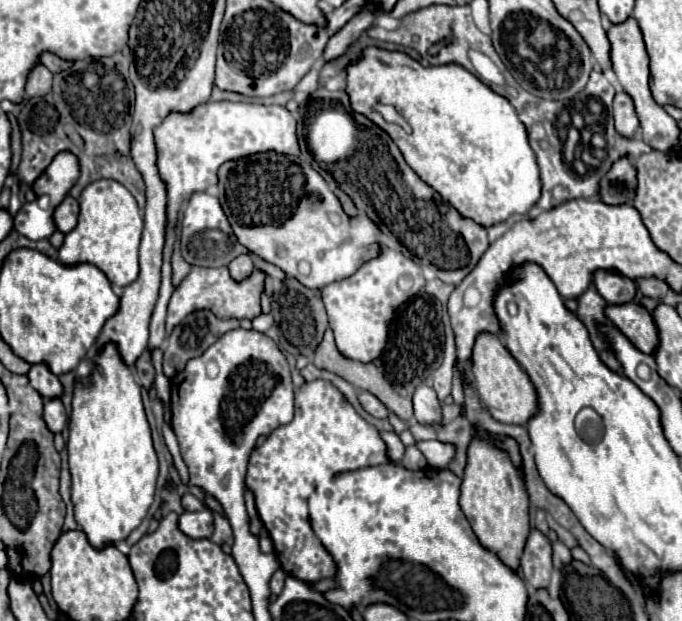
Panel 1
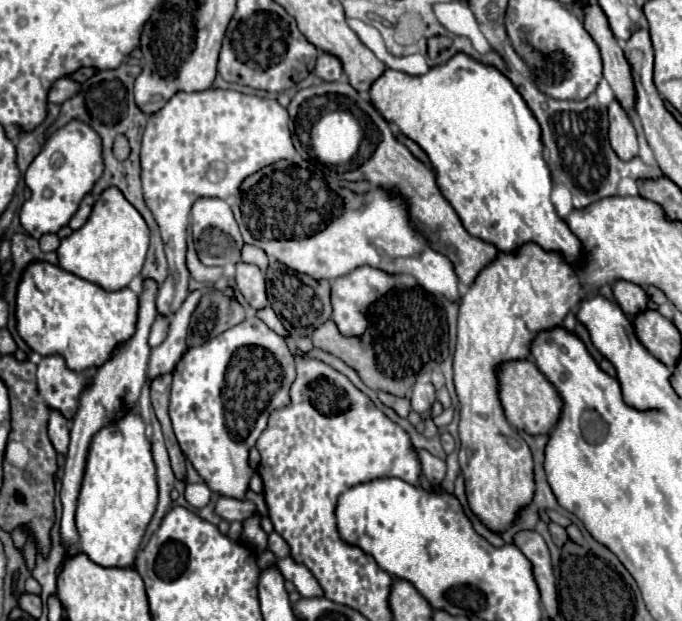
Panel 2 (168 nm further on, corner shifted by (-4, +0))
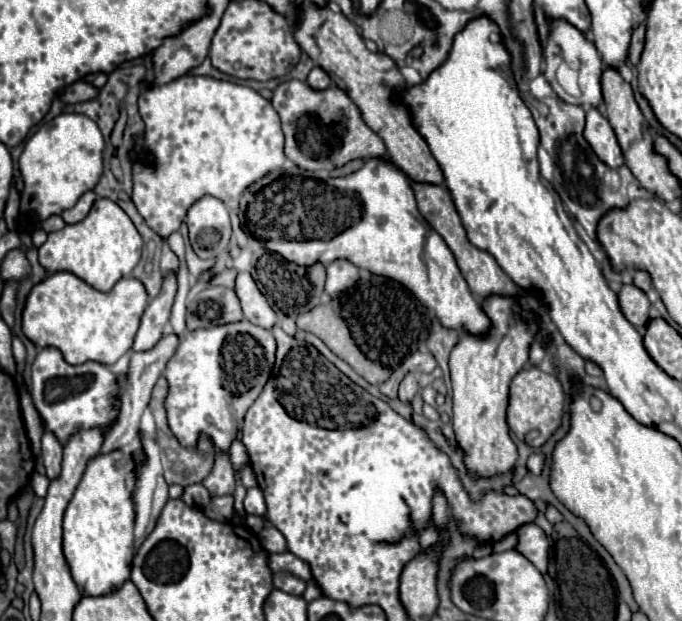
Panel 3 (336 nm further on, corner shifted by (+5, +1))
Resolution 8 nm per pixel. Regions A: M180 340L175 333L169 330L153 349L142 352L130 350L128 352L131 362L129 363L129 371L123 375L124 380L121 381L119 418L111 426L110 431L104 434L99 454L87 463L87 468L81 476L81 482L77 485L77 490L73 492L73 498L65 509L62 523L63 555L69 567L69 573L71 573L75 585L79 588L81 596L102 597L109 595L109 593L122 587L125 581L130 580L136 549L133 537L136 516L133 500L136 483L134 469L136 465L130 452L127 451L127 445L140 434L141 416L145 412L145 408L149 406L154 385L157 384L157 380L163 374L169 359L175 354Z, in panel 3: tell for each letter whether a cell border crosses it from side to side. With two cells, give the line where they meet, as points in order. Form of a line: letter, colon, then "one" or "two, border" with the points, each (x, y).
A: two, border (126, 451), (117, 449), (105, 454), (99, 454)

